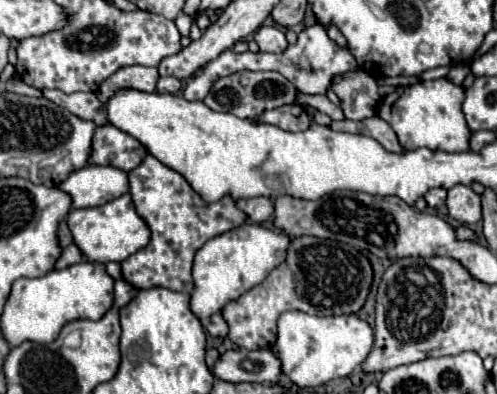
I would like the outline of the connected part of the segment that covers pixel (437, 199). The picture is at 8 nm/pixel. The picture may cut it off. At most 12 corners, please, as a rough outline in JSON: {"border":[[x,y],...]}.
{"border":[[430,189],[424,195],[430,209],[444,205],[446,189]]}

